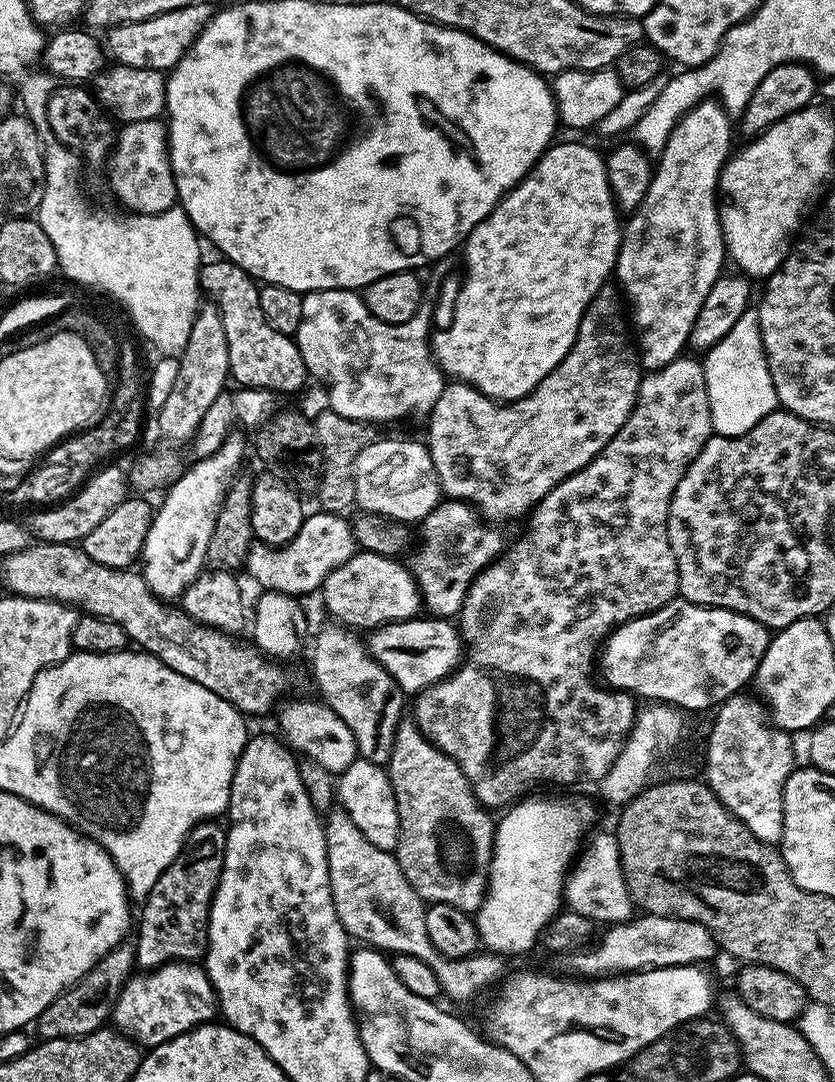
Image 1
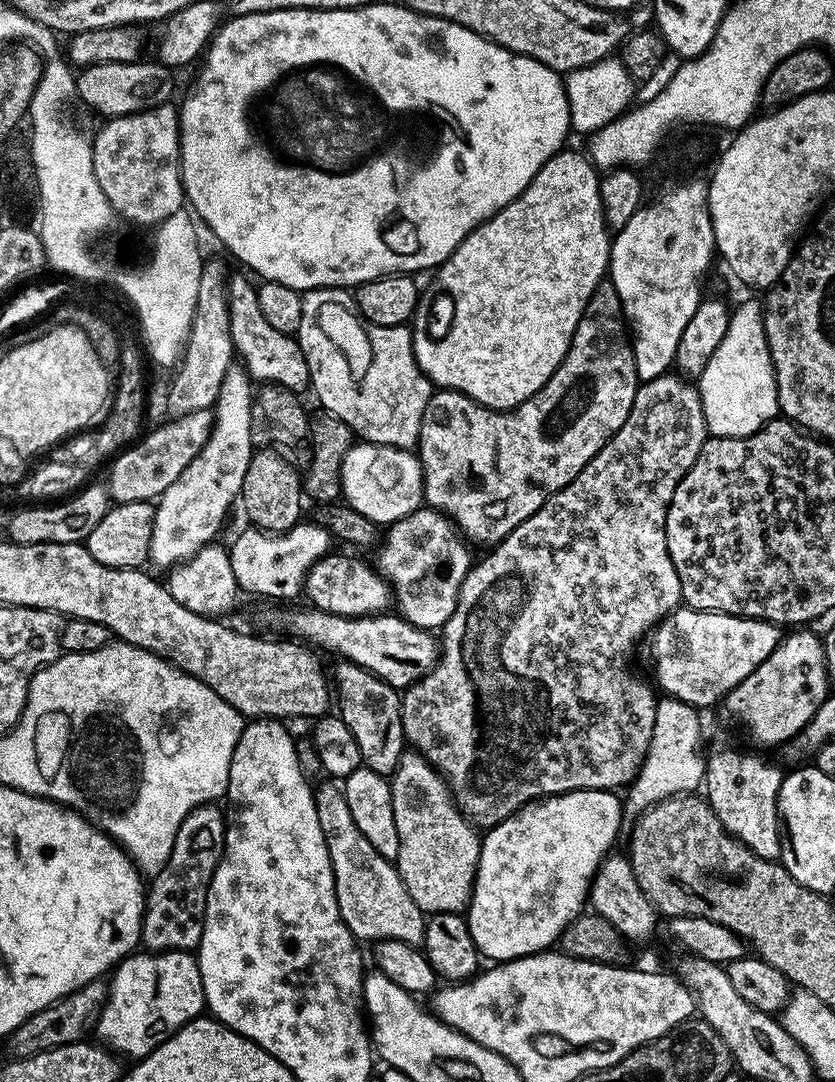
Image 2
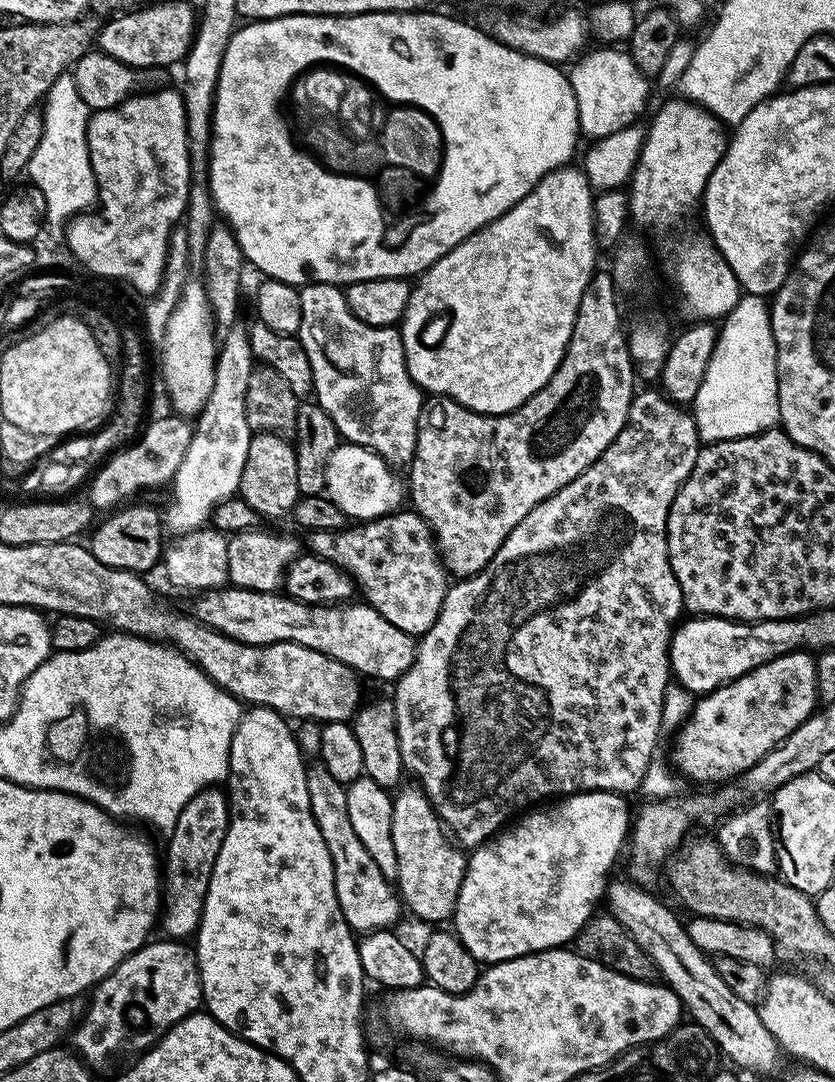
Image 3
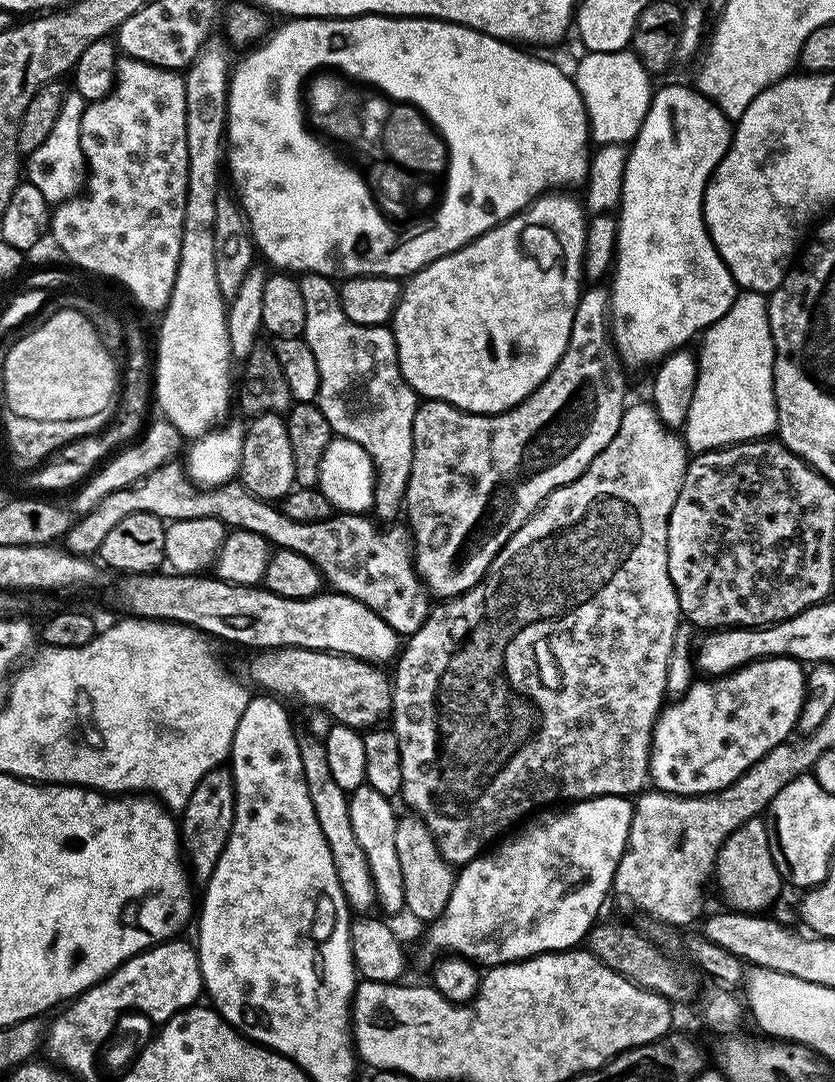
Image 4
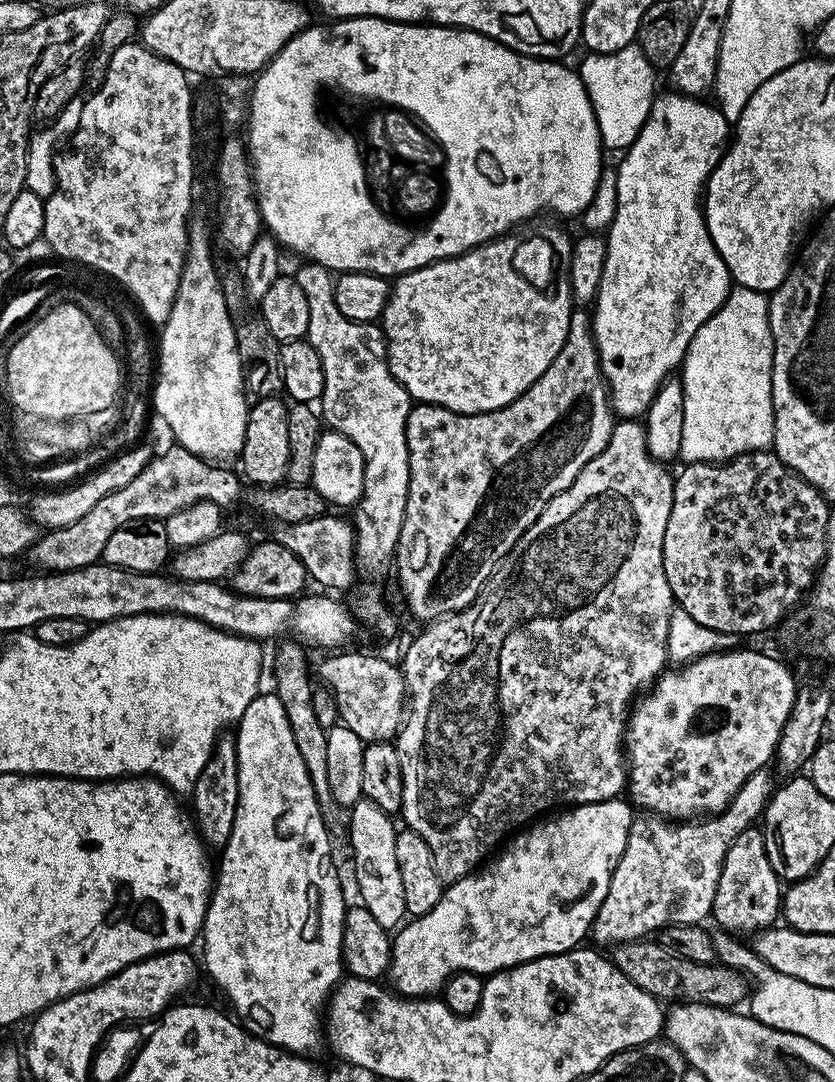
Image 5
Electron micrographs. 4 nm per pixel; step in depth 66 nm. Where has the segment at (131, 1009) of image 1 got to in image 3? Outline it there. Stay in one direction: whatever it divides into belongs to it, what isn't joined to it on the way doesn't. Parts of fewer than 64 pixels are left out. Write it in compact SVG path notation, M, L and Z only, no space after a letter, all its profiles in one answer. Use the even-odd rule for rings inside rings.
M153 939L127 956L91 993L92 1004L90 1000L83 1020L77 1023L70 1037L71 1047L85 1064L95 1066L108 1052L127 1046L130 1008L140 1009L141 1018L148 1023L132 1036L133 1042L144 1050L155 1044L178 1021L201 1007L200 967L196 964L195 951L179 940L159 939Z

